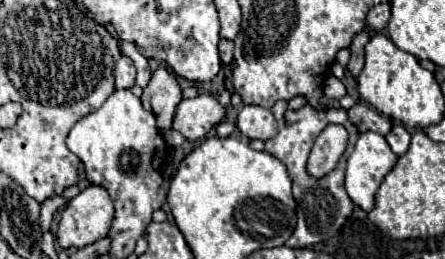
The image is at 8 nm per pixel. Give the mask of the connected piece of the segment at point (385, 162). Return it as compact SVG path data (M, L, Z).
M362 133L346 165L346 191L350 199L364 211L372 211L374 195L396 161L398 157L380 133Z

